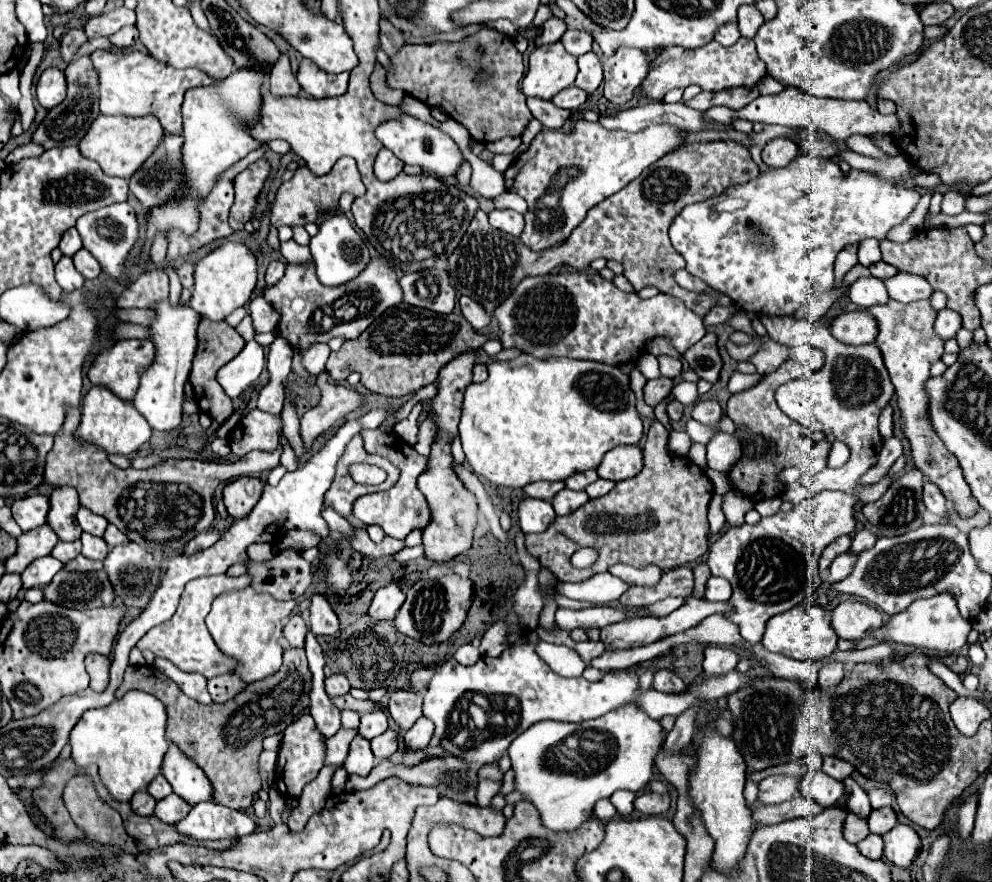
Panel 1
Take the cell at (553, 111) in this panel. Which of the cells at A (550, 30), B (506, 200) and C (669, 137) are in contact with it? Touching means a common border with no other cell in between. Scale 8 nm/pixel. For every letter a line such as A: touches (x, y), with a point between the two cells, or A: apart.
A: apart
B: apart
C: touches (553, 129)

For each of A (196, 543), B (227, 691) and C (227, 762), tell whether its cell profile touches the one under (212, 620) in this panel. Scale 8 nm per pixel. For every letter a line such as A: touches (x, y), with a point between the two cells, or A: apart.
A: apart
B: touches (240, 678)
C: touches (273, 674)

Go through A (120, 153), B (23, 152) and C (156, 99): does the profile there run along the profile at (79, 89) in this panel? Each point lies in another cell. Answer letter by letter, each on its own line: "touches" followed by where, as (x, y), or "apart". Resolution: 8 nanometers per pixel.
A: touches (87, 130)
B: touches (39, 144)
C: touches (98, 84)

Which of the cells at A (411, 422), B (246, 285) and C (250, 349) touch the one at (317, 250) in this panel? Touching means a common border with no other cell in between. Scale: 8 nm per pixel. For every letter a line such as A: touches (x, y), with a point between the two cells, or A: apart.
A: apart
B: apart
C: apart

